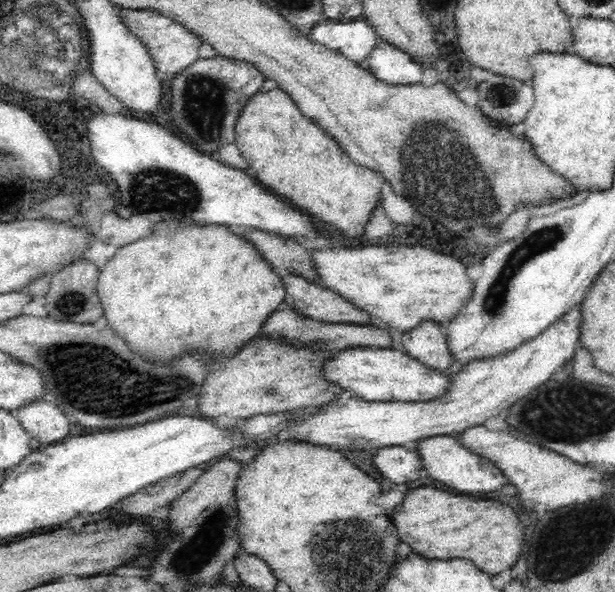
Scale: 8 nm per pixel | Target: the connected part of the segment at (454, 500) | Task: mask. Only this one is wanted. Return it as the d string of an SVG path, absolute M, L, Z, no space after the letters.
M431 486L411 490L405 500L393 510L391 520L397 526L401 540L407 542L417 554L437 560L467 558L477 564L481 572L489 572L489 576L495 576L501 570L515 566L523 550L523 540L517 540L523 536L523 532L519 528L515 512L509 506L491 500L477 502L463 494L451 494Z

